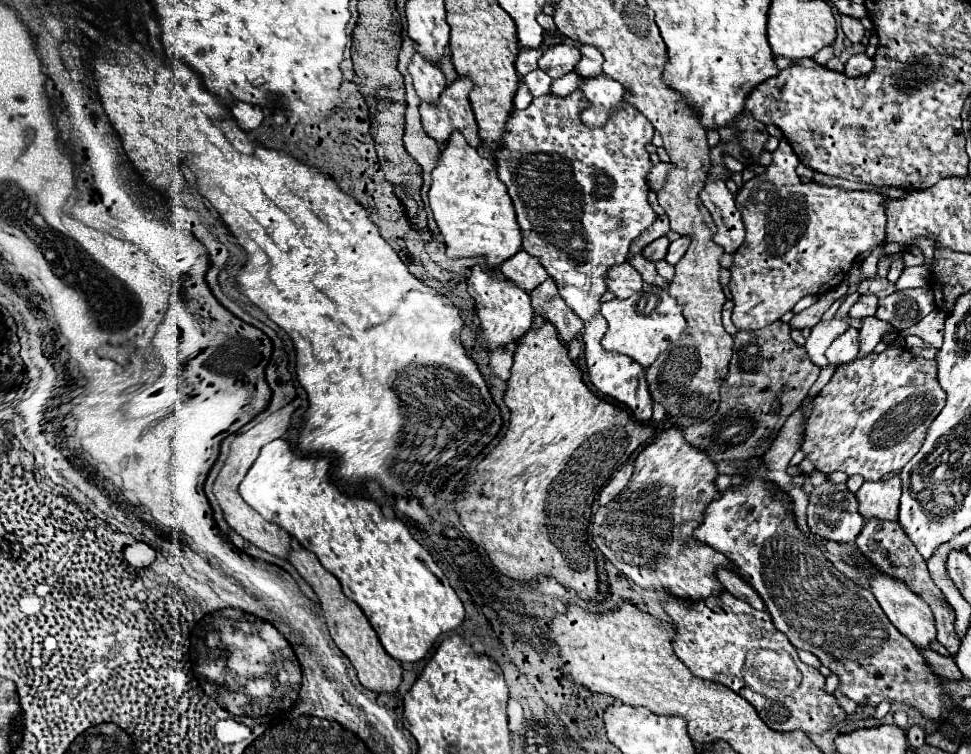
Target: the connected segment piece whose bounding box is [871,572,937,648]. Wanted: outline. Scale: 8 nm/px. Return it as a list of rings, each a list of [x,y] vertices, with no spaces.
[[[875,574],[871,578],[871,592],[875,594],[877,602],[881,604],[883,612],[887,614],[887,618],[891,620],[891,624],[903,634],[907,636],[915,646],[919,648],[929,648],[929,642],[935,640],[937,636],[937,630],[935,630],[935,618],[933,618],[933,612],[931,608],[921,600],[917,598],[917,594],[913,594],[903,582],[891,578],[891,576],[885,576],[885,574]]]

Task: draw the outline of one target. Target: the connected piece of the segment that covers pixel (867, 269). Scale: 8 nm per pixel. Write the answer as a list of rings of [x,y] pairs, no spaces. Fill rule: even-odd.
[[[884,240],[881,244],[879,244],[878,248],[873,250],[865,260],[863,260],[863,264],[861,264],[861,270],[863,270],[863,274],[867,276],[867,278],[871,278],[871,276],[875,276],[877,274],[877,262],[881,256],[883,256],[882,246],[886,244],[886,240]]]

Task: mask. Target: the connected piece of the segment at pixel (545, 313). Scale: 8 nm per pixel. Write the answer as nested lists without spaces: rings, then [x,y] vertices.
[[[553,278],[545,280],[541,286],[537,286],[531,292],[531,304],[537,316],[555,326],[565,346],[569,346],[569,342],[575,340],[577,334],[581,332],[583,320],[579,320],[579,316],[571,308],[565,308],[565,300],[559,296]]]

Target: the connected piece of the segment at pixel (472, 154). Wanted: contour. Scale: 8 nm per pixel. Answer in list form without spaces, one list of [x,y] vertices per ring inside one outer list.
[[[459,132],[451,134],[431,176],[433,184],[429,190],[429,206],[443,234],[447,258],[483,256],[491,268],[497,268],[521,250],[521,228],[507,188],[497,178],[495,164],[469,146]]]

